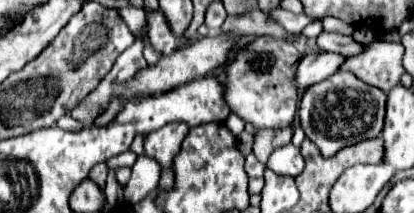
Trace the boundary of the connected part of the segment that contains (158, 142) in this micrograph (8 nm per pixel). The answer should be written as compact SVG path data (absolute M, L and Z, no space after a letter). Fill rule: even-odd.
M166 123L162 129L152 131L144 137L144 151L148 157L156 159L162 165L162 177L158 189L170 189L172 185L172 173L170 173L170 161L176 157L182 139L188 133L186 123Z

